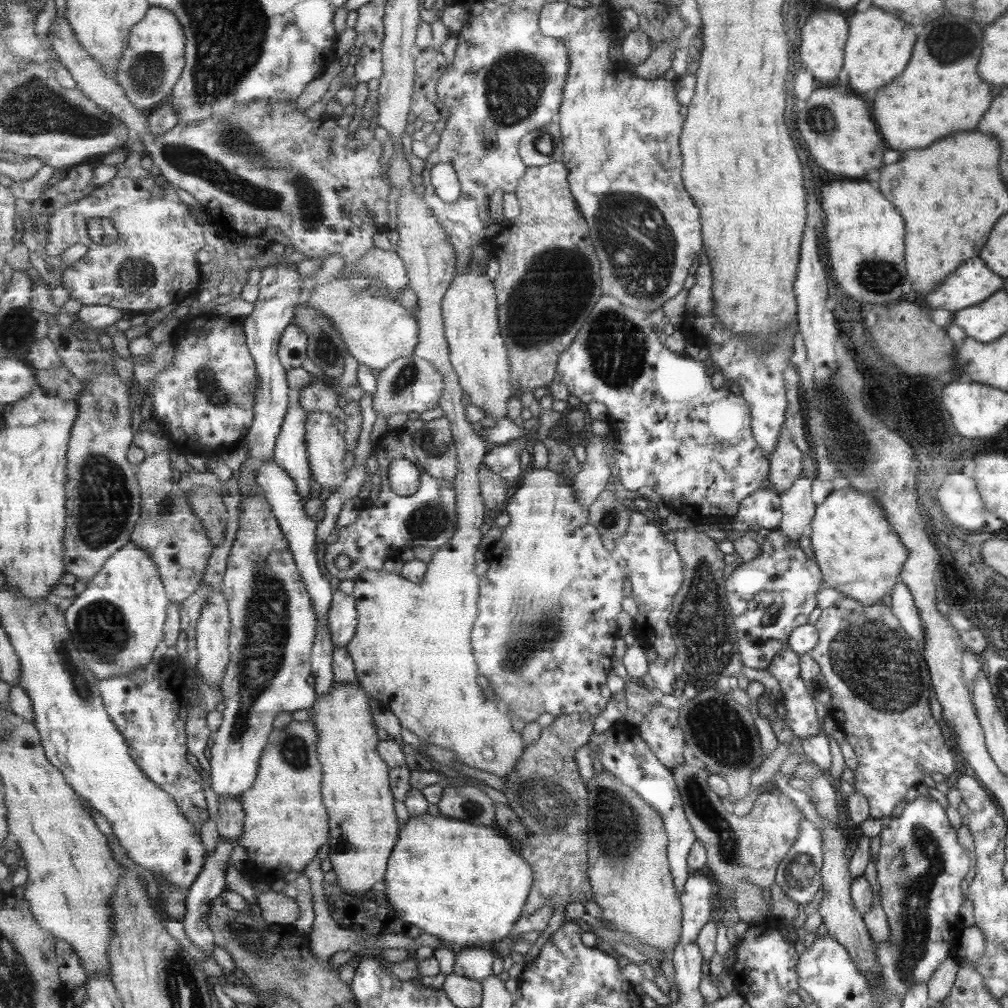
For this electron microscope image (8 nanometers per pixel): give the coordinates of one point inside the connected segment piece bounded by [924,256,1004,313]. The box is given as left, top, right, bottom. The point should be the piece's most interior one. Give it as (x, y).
(970, 283)

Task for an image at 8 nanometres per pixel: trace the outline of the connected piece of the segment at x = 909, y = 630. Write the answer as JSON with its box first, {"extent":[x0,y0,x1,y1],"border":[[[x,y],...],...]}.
{"extent":[890,582,924,648],"border":[[[901,582],[895,584],[890,590],[893,614],[901,622],[903,630],[913,639],[917,640],[919,648],[924,648],[924,630],[919,620],[918,608],[909,589]]]}

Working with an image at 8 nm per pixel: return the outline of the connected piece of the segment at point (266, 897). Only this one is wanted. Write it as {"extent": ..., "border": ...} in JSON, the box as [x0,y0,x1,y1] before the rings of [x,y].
{"extent":[257,888,298,926],"border":[[[269,888],[257,898],[264,919],[271,924],[293,926],[298,919],[296,900]]]}

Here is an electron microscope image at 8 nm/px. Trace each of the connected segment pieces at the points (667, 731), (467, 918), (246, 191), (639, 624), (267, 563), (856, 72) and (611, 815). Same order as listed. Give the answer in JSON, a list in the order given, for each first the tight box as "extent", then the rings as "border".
[{"extent":[637,703,685,769],"border":[[[656,703],[644,715],[637,729],[651,752],[668,769],[682,764],[685,740],[678,725],[677,709],[668,709]]]},{"extent":[385,813,534,949],"border":[[[427,813],[421,816],[410,817],[410,821],[401,827],[400,838],[388,862],[385,885],[390,904],[395,908],[396,915],[401,920],[411,922],[411,925],[415,925],[421,932],[438,936],[447,945],[460,946],[465,949],[482,947],[486,943],[493,945],[501,941],[501,939],[507,938],[511,934],[513,926],[515,927],[518,920],[522,917],[522,912],[526,908],[530,892],[534,888],[534,882],[534,868],[525,860],[521,852],[517,853],[513,850],[508,836],[502,833],[498,827],[485,828],[485,826],[469,824],[467,821],[455,820],[454,817],[443,815],[431,816]]]},{"extent":[50,16,391,264],"border":[[[66,16],[55,18],[50,29],[52,50],[78,81],[78,88],[129,128],[167,181],[190,193],[207,208],[207,214],[212,216],[211,224],[221,238],[225,236],[239,245],[253,244],[261,252],[273,244],[293,246],[295,257],[317,256],[322,262],[328,256],[342,254],[349,264],[375,248],[373,236],[377,232],[389,231],[387,206],[391,186],[385,184],[381,176],[383,144],[377,140],[367,146],[357,144],[353,136],[349,137],[348,128],[339,128],[335,118],[322,116],[309,120],[305,111],[297,110],[297,103],[271,100],[254,100],[251,104],[236,106],[232,114],[214,115],[209,120],[189,125],[179,124],[165,135],[155,135],[151,133],[147,113],[139,113],[141,110],[128,99],[126,89],[115,76],[103,70],[103,66],[85,52]]]},{"extent":[613,510,684,658],"border":[[[633,510],[625,534],[613,540],[613,553],[624,563],[629,582],[629,596],[638,609],[631,627],[633,635],[640,644],[653,648],[658,658],[672,658],[676,656],[676,646],[667,618],[684,574],[681,557],[670,541],[670,536],[663,536],[664,529],[662,523],[651,522],[640,512]]]},{"extent":[210,488,318,796],"border":[[[258,488],[254,496],[243,498],[242,519],[237,539],[228,560],[222,593],[230,602],[232,629],[230,632],[231,660],[222,680],[221,691],[226,708],[223,721],[210,743],[211,788],[217,796],[241,796],[257,782],[260,760],[270,744],[274,722],[283,711],[311,711],[318,703],[318,692],[309,684],[312,654],[318,633],[314,601],[296,563],[294,552],[281,529],[269,500]]]},{"extent":[843,8,915,92],"border":[[[877,8],[855,12],[848,19],[851,20],[851,28],[847,35],[847,60],[843,60],[843,70],[847,72],[847,84],[850,88],[855,92],[867,92],[899,76],[915,44],[913,28]]]},{"extent":[588,769,682,956],"border":[[[603,769],[594,772],[588,781],[590,788],[590,881],[592,900],[602,910],[602,921],[610,928],[627,932],[641,945],[649,945],[665,956],[679,941],[679,922],[682,922],[681,906],[673,890],[665,846],[665,825],[655,809],[634,791]]]}]

